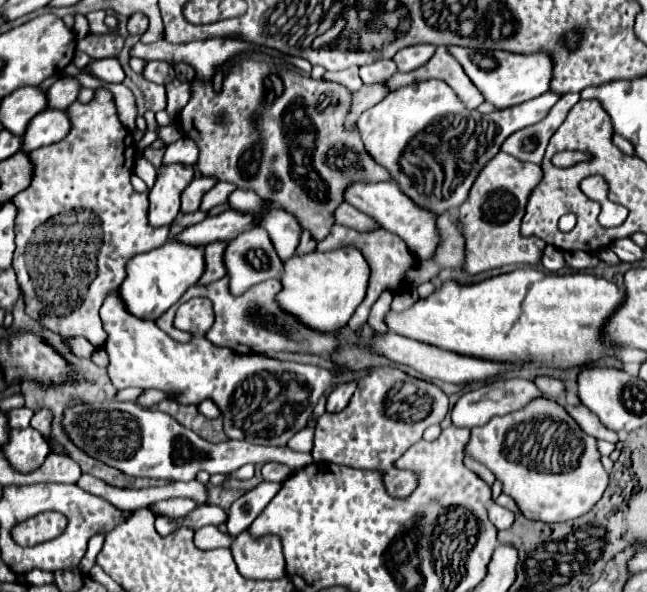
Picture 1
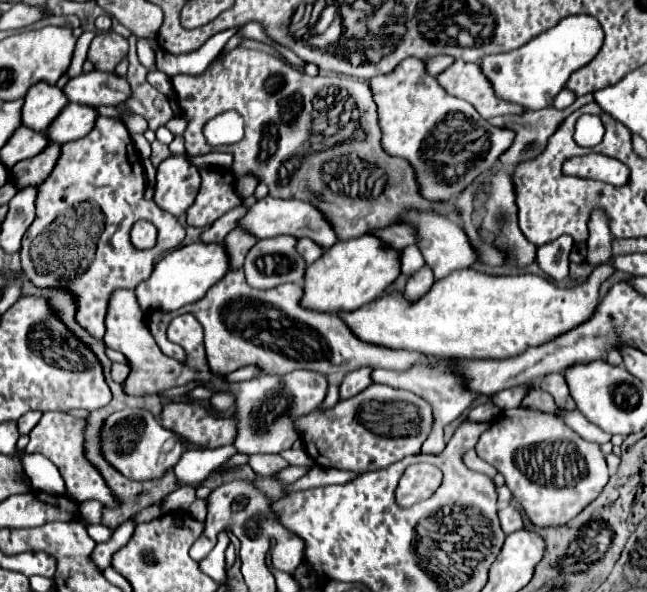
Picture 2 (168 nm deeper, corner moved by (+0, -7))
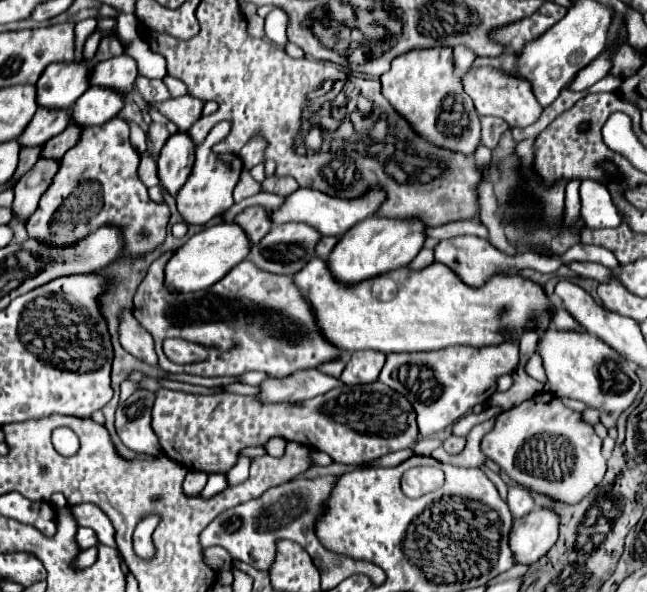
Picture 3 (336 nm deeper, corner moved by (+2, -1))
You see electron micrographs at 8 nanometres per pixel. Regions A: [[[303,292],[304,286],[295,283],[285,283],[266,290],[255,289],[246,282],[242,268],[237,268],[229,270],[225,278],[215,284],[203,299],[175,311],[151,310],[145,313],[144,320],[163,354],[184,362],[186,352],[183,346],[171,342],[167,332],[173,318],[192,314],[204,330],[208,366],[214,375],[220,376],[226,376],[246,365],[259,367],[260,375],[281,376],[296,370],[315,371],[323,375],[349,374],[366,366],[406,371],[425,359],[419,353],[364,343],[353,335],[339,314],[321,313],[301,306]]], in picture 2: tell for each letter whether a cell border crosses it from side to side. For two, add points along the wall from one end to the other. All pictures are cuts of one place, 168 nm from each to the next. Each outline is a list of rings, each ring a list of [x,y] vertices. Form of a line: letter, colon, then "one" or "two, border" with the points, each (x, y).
A: one

